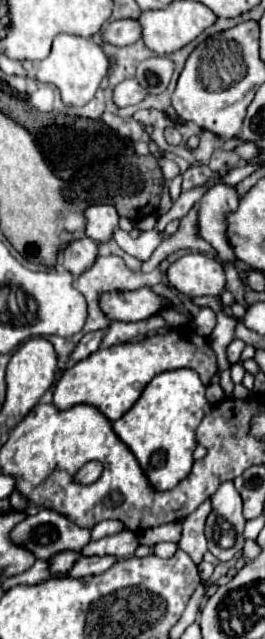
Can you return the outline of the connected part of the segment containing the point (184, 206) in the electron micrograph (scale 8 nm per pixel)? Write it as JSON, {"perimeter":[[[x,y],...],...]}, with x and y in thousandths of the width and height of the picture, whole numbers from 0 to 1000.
{"perimeter":[[[792,285],[770,288],[770,291],[725,294],[725,297],[709,297],[709,300],[687,300],[679,310],[657,316],[657,322],[649,322],[626,335],[604,338],[604,344],[589,347],[589,360],[596,360],[596,363],[619,363],[619,357],[626,357],[626,351],[634,351],[642,344],[657,344],[657,341],[679,344],[687,338],[702,338],[702,332],[747,316],[747,310],[762,310],[762,297],[777,297],[777,291],[792,291]]]}

